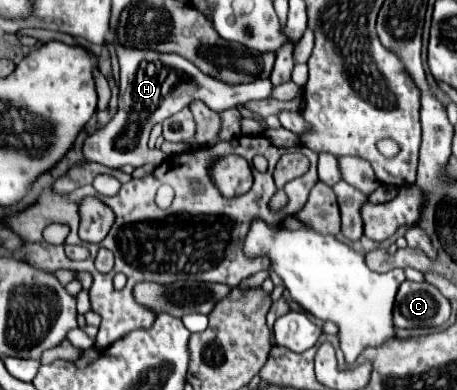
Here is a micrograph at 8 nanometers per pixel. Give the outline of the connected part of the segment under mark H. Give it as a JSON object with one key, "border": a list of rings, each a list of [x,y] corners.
{"border":[[[119,48],[117,58],[121,66],[119,110],[111,118],[111,122],[101,130],[97,130],[95,134],[91,134],[83,146],[83,154],[87,160],[105,164],[107,168],[121,168],[125,164],[145,164],[145,160],[149,160],[151,164],[161,162],[163,160],[161,152],[151,152],[147,146],[151,128],[163,122],[165,118],[177,114],[179,110],[189,108],[191,102],[195,100],[201,100],[215,112],[223,112],[227,108],[235,108],[249,100],[271,98],[273,92],[269,80],[255,80],[255,84],[233,86],[209,74],[203,74],[195,64],[175,54]]]}

